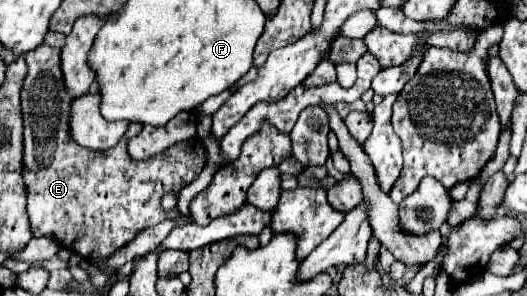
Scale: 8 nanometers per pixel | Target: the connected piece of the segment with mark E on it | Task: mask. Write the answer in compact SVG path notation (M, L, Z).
M46 43L38 45L36 49L28 51L24 55L26 65L28 65L28 75L22 87L22 117L24 117L24 185L28 191L28 217L32 225L32 235L34 237L54 237L62 247L70 249L72 253L78 253L86 261L98 265L102 271L108 275L112 273L106 265L106 261L126 243L130 243L138 231L158 225L164 219L172 219L176 227L192 223L190 217L182 217L178 211L166 213L160 205L160 199L166 191L178 193L184 185L194 181L204 163L204 147L202 141L186 141L186 143L176 143L168 147L166 151L144 159L136 161L128 155L126 143L130 137L140 133L140 125L130 125L124 137L118 141L116 147L108 151L90 151L90 149L80 149L70 137L68 137L68 109L72 105L72 99L68 97L68 91L64 89L64 79L60 77L60 49L50 47Z

